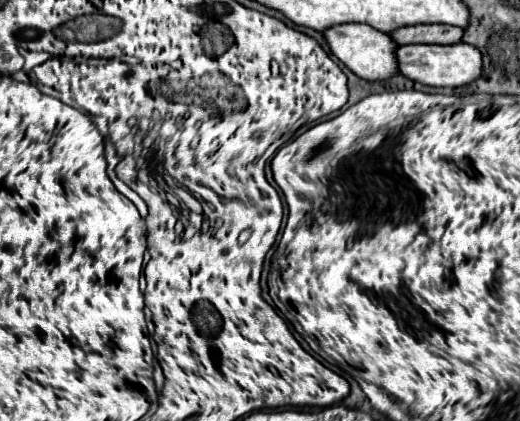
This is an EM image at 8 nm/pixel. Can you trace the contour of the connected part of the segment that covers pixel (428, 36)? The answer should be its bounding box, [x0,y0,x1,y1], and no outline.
[392,24,462,44]

